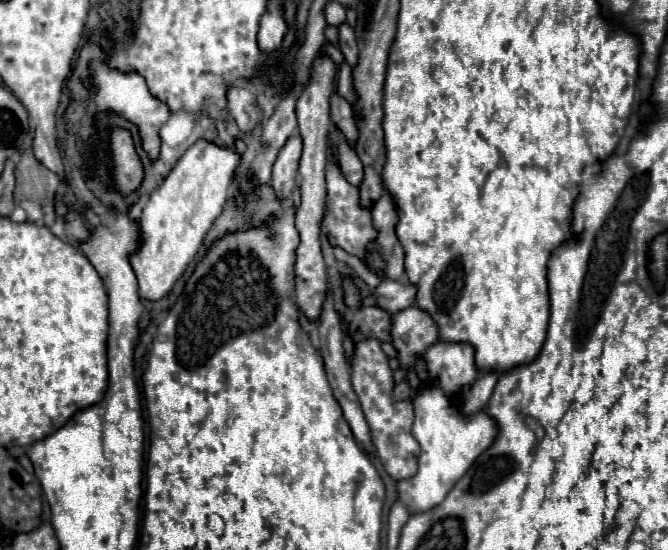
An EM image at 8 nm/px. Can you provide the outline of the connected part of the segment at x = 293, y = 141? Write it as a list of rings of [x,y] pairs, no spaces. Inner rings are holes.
[[[293,135],[287,139],[287,143],[281,147],[281,151],[275,159],[271,185],[273,185],[273,189],[281,201],[285,201],[291,195],[291,191],[295,189],[301,149],[303,149],[301,135]]]

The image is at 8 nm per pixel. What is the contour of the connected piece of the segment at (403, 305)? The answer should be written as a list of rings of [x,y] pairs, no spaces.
[[[383,279],[375,289],[377,305],[389,313],[403,311],[415,303],[417,287],[413,283],[399,283],[395,279]]]

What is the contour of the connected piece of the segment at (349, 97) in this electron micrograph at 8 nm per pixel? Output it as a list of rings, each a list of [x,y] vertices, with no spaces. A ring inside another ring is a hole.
[[[344,60],[339,66],[337,92],[353,107],[357,95],[353,87],[352,67]]]

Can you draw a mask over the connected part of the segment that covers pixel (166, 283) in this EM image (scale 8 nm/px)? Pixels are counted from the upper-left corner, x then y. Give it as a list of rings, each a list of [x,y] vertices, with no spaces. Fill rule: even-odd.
[[[201,139],[185,151],[163,185],[153,191],[141,215],[135,219],[139,227],[139,247],[129,255],[143,299],[159,301],[183,275],[199,251],[203,237],[223,211],[239,161],[241,157],[233,147],[217,147]]]

